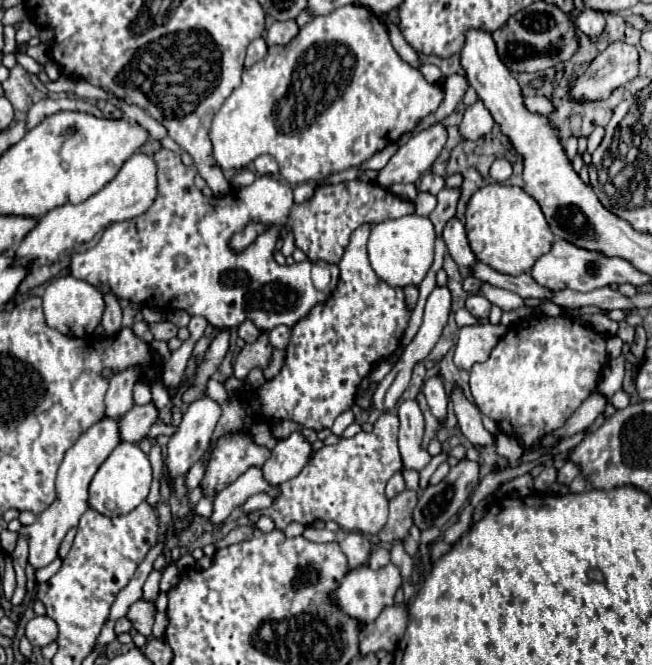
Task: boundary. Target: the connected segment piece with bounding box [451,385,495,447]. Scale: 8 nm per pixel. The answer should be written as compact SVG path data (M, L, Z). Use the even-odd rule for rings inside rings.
M459 385L453 387L451 391L451 401L453 401L453 409L455 409L455 417L457 417L457 427L461 429L461 433L477 447L483 445L491 445L495 439L493 435L481 425L481 411L469 403L461 391Z

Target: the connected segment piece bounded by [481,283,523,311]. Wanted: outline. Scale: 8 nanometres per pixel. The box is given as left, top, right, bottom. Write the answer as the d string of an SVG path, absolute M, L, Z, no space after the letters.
M484 283L481 293L489 299L489 301L498 306L503 311L511 311L517 307L523 307L523 299L515 293L495 287L489 283Z

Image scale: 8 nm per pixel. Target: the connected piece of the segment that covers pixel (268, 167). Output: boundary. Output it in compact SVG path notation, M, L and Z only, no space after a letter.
M261 155L253 161L255 169L259 175L277 175L279 173L279 165L271 155Z

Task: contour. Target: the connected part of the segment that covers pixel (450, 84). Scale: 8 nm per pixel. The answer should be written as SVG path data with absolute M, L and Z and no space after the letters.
M449 75L447 81L445 81L445 85L443 85L445 97L443 97L441 105L439 105L433 113L429 113L427 117L419 119L417 125L415 125L415 129L409 131L409 133L403 133L403 135L399 137L399 141L395 141L395 143L397 143L397 145L403 145L403 143L407 143L407 141L411 139L411 135L415 135L415 133L427 129L429 125L435 125L437 121L443 121L447 115L451 115L451 113L455 111L455 107L461 103L461 99L463 99L467 87L469 87L469 81L467 81L465 75Z

